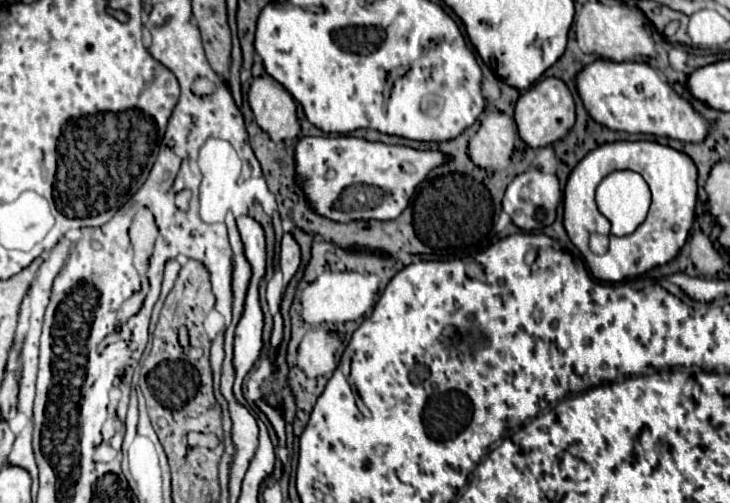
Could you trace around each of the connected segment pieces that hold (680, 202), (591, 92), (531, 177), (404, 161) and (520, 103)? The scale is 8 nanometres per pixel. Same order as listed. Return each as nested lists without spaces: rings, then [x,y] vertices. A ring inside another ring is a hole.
[[[619,140],[597,146],[573,168],[563,192],[563,206],[565,206],[563,224],[571,242],[583,254],[591,274],[601,282],[621,282],[625,278],[639,276],[655,266],[667,264],[677,256],[693,226],[695,202],[697,202],[697,168],[687,154],[673,150],[671,146],[663,146],[659,142]],[[617,168],[639,172],[653,192],[653,202],[643,226],[639,226],[629,236],[609,236],[609,250],[603,256],[597,256],[589,250],[589,234],[593,232],[607,234],[607,220],[599,212],[593,192],[599,180]]]
[[[599,58],[581,68],[575,78],[575,86],[589,116],[611,130],[625,130],[633,134],[643,132],[683,142],[701,142],[709,134],[711,124],[697,114],[687,100],[679,98],[673,88],[645,62],[613,62]]]
[[[529,168],[527,172],[519,174],[505,192],[503,198],[503,210],[511,216],[511,220],[523,228],[523,230],[541,230],[545,226],[551,226],[557,214],[557,206],[561,200],[561,186],[555,174],[545,174],[537,168]]]
[[[319,136],[319,138],[301,138],[295,146],[295,160],[297,160],[297,182],[305,190],[311,208],[329,220],[351,222],[351,220],[393,220],[397,218],[409,204],[411,196],[425,182],[427,174],[441,164],[447,164],[451,156],[439,150],[417,150],[411,146],[399,144],[385,144],[385,142],[371,142],[365,138],[355,136]]]
[[[543,78],[519,96],[515,104],[515,122],[521,140],[531,148],[543,148],[561,140],[575,124],[575,104],[569,88],[559,78]]]

